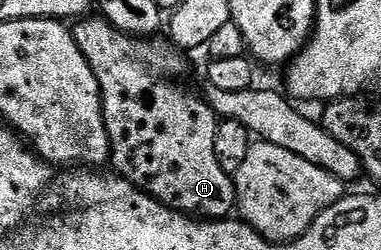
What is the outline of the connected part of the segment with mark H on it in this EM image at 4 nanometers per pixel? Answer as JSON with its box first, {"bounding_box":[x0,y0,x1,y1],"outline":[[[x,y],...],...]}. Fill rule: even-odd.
{"bounding_box":[72,17,238,221],"outline":[[[86,17],[75,22],[72,30],[80,53],[84,53],[100,85],[113,170],[140,188],[144,194],[152,196],[166,207],[171,207],[173,211],[201,217],[207,221],[231,218],[236,211],[238,195],[234,191],[232,176],[220,169],[220,161],[216,161],[216,129],[220,122],[218,114],[201,94],[193,95],[192,92],[166,80],[169,75],[182,75],[186,71],[186,63],[181,59],[183,56],[179,48],[162,37],[126,35],[112,26],[106,18],[94,18]]]}

